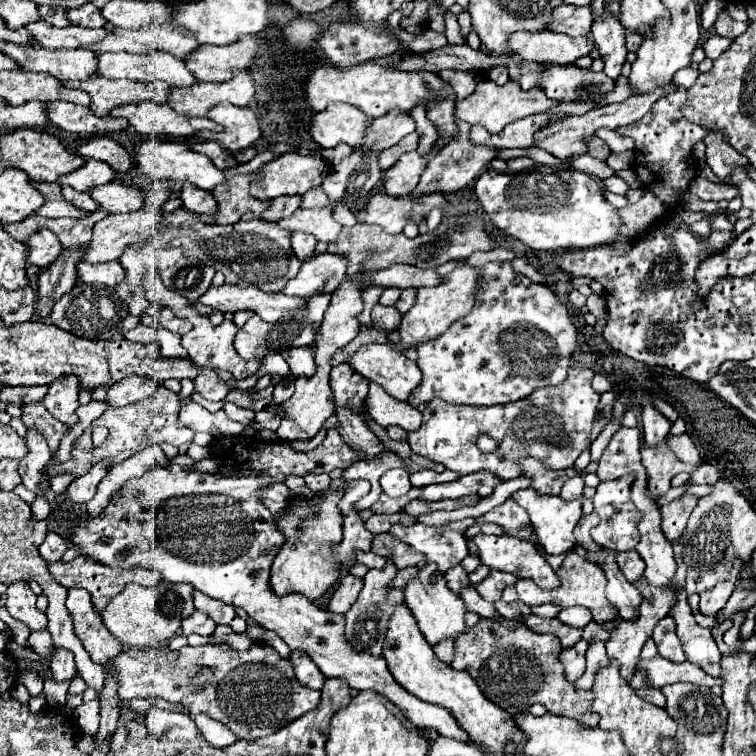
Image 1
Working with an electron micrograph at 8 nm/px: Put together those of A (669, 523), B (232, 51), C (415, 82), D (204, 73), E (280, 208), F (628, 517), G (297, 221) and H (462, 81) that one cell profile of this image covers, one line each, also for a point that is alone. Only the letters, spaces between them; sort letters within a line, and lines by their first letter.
A
B D
C
E
F
G
H

